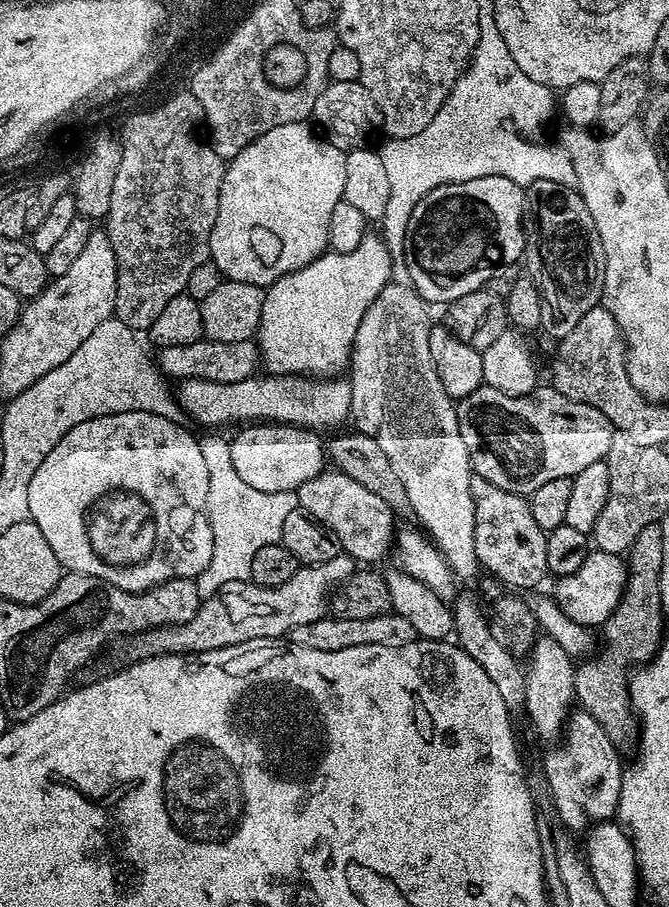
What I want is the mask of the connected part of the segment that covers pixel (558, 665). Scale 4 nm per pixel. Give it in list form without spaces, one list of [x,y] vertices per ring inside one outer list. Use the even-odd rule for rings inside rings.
[[[544,634],[531,645],[524,673],[526,700],[523,711],[528,714],[529,722],[536,727],[537,734],[544,740],[555,741],[568,723],[570,709],[573,707],[571,704],[576,700],[575,673],[573,657],[568,656],[566,650],[554,638]]]

